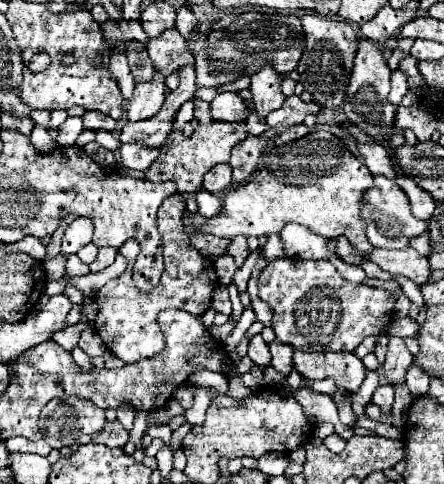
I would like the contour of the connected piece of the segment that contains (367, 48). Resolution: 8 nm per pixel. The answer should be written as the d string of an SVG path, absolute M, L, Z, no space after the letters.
M360 38L358 52L354 58L354 70L352 70L352 78L348 86L348 100L344 104L344 114L352 124L356 124L362 132L374 136L378 142L388 140L394 134L392 124L394 124L396 108L388 102L390 76L392 76L392 70L388 68L386 58L380 52L380 48L372 40Z

